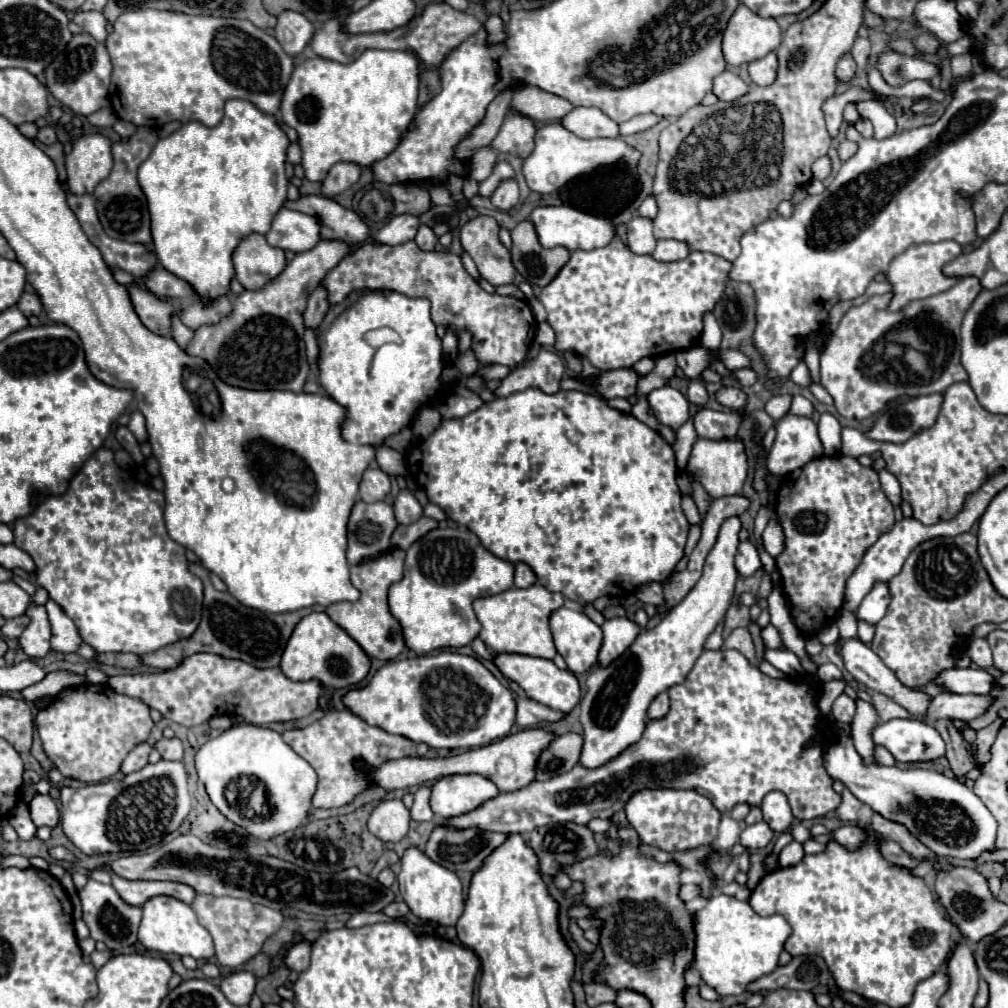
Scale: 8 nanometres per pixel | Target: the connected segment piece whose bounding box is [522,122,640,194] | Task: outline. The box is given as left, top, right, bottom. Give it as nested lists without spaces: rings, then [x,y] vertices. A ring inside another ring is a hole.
[[[550,122],[550,124],[544,124],[536,130],[534,150],[528,154],[528,158],[524,158],[522,174],[524,174],[530,190],[540,192],[540,194],[548,194],[548,192],[562,188],[568,180],[572,180],[580,174],[588,174],[598,166],[614,164],[618,160],[630,162],[630,166],[634,166],[638,162],[638,158],[640,158],[640,154],[618,138],[584,140],[584,138],[578,138],[572,132],[568,132],[560,122]]]

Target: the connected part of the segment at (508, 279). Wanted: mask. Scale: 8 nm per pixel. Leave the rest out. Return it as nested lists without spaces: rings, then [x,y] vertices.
[[[476,216],[460,226],[462,248],[476,262],[480,276],[492,286],[512,284],[516,276],[510,248],[502,244],[498,230],[500,226],[492,216]]]

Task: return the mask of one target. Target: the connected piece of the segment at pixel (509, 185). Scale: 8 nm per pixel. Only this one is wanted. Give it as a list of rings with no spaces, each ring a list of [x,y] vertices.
[[[514,178],[502,180],[500,186],[496,188],[496,192],[492,194],[492,204],[500,210],[510,210],[518,204],[518,184]]]

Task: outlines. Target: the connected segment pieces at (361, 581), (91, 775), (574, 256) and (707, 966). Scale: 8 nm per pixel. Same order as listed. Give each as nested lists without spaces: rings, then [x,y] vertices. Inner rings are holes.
[[[392,548],[378,558],[372,558],[368,562],[350,566],[350,578],[356,590],[360,590],[360,598],[356,602],[336,602],[326,608],[326,614],[340,626],[344,628],[358,644],[360,648],[376,660],[396,660],[404,650],[406,650],[406,640],[402,634],[400,622],[390,614],[388,608],[388,588],[392,582],[398,582],[402,578],[402,568],[404,568],[404,558],[406,552],[400,548]]]
[[[92,686],[64,690],[36,716],[36,730],[54,766],[62,776],[82,782],[100,782],[102,778],[114,776],[124,756],[148,740],[152,726],[154,722],[144,702],[108,688],[94,690]]]
[[[616,234],[612,242],[596,250],[574,250],[558,276],[542,288],[538,296],[548,312],[548,324],[554,328],[558,340],[556,350],[572,350],[584,356],[598,370],[614,370],[636,364],[644,356],[662,356],[666,352],[692,348],[700,342],[704,328],[704,314],[712,312],[724,286],[728,284],[728,270],[732,262],[710,254],[690,252],[688,258],[678,262],[658,262],[650,254],[634,254]]]
[[[714,894],[702,910],[694,912],[694,934],[696,950],[692,968],[700,972],[702,982],[714,988],[718,996],[740,996],[750,982],[776,970],[778,956],[790,936],[790,926],[780,914],[758,916],[748,902]]]

